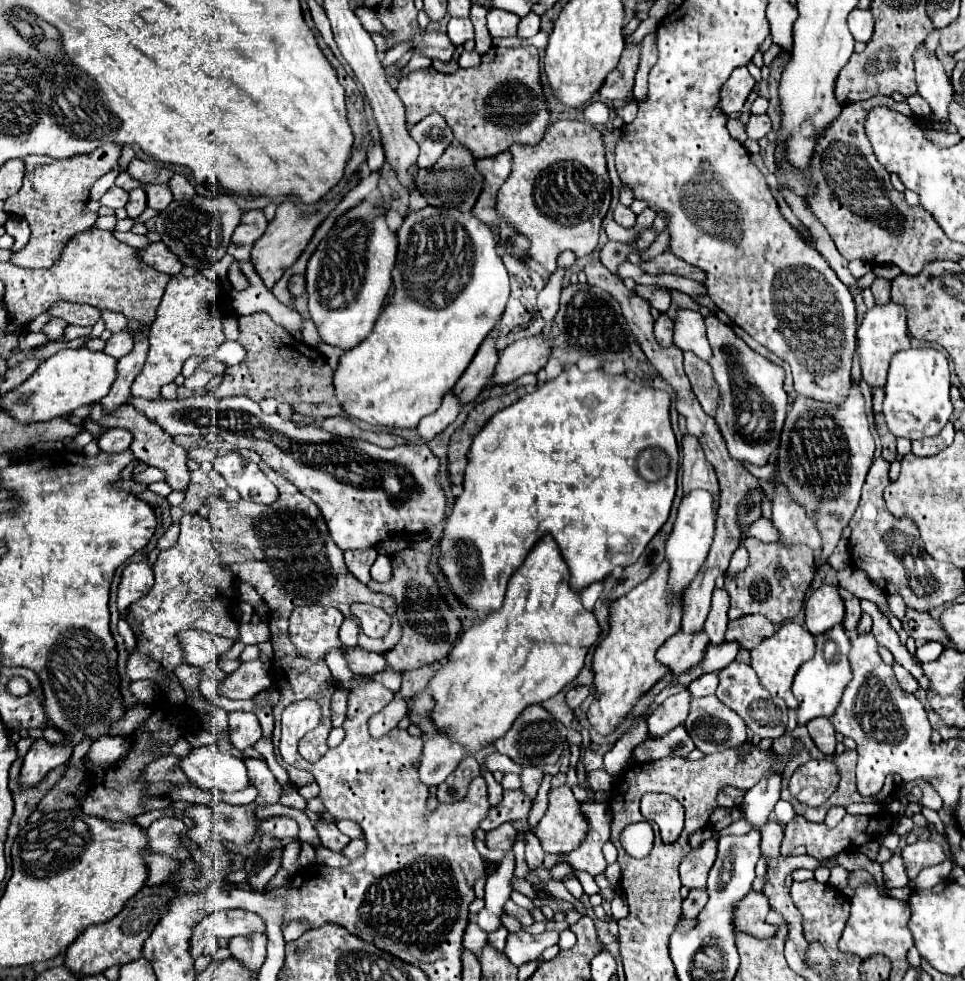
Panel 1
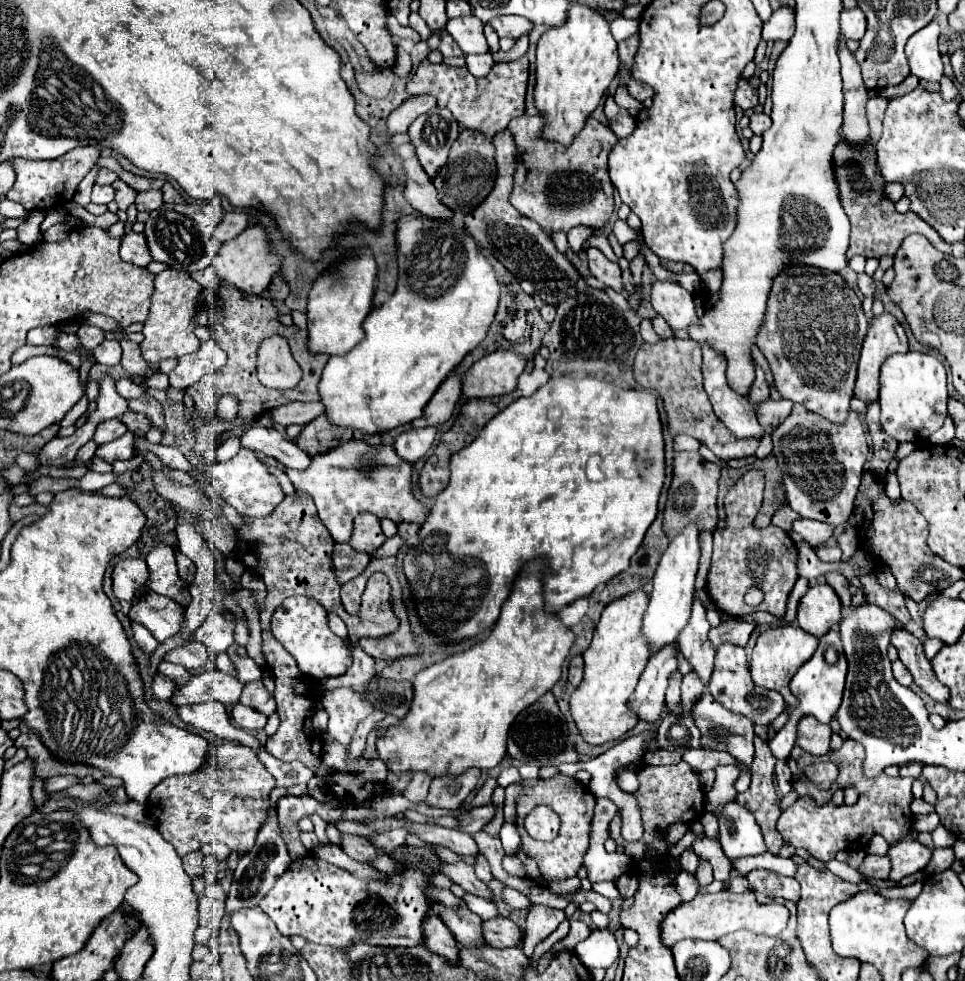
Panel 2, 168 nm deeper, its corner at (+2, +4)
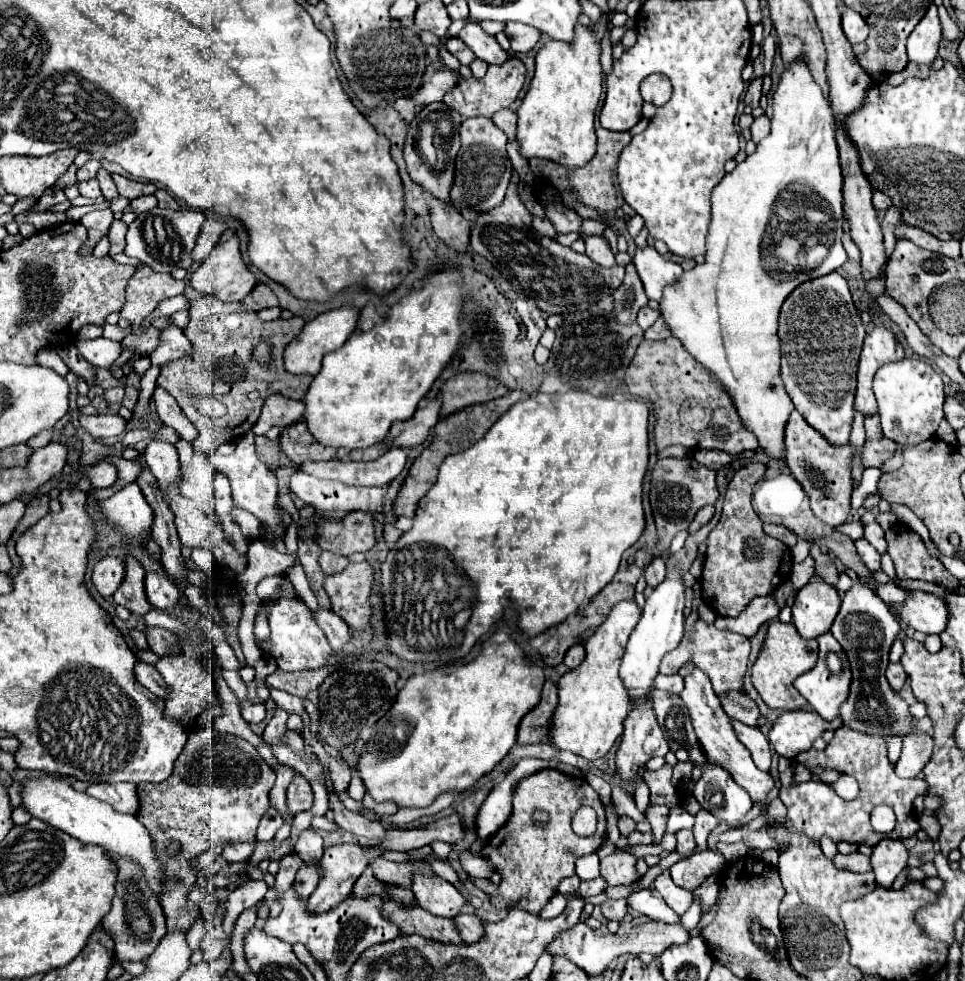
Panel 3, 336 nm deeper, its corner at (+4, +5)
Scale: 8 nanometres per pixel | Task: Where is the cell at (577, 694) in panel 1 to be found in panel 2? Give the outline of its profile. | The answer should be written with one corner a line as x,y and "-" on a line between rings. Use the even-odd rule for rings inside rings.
575,656
569,664
569,684
577,688
581,684
581,678
583,678
583,658

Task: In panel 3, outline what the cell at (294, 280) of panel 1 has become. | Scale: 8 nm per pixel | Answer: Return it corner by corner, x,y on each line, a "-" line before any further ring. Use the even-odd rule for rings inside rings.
255,285
255,289
251,291
251,297
253,297
255,303
261,305
261,307
277,307
277,305
279,305
275,293
273,293
267,285

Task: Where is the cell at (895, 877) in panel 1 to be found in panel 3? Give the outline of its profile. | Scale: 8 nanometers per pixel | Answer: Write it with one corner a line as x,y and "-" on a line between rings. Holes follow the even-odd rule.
859,851
855,853
837,853
833,857
833,865
837,865
837,869
847,869
847,871
853,871
853,873
867,873
871,871
871,861
869,857
861,855

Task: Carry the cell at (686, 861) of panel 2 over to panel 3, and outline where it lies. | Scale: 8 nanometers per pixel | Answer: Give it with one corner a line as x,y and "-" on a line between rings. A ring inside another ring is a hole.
682,829
675,833
677,835
677,851
685,857
689,857
695,849
695,837
692,830

